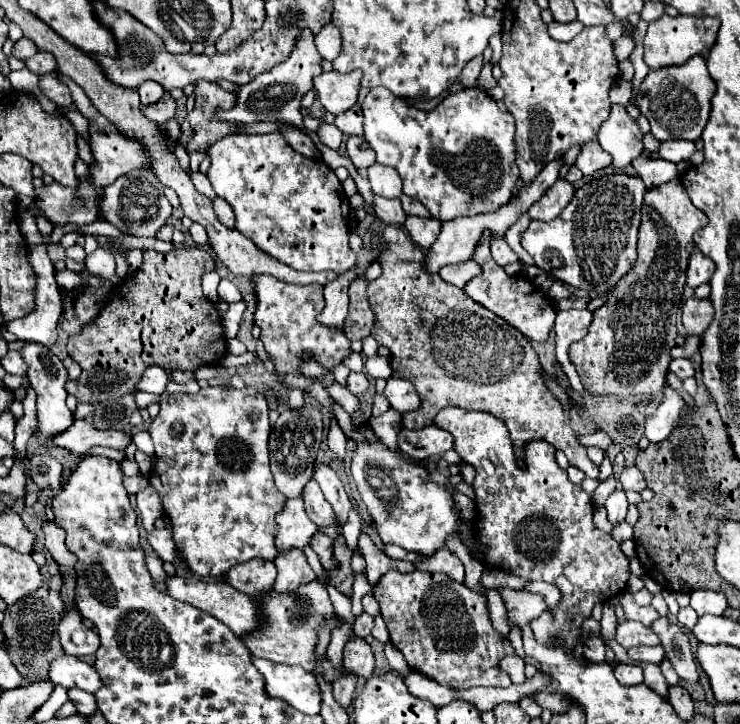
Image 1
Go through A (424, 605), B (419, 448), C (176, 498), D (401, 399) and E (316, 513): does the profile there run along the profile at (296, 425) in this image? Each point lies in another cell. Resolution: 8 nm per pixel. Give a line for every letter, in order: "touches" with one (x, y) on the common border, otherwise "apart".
A: apart
B: apart
C: touches (270, 468)
D: apart
E: touches (304, 486)

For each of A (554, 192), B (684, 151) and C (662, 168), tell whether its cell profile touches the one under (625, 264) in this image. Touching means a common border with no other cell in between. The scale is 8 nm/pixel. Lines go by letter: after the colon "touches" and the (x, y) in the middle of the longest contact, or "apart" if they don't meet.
A: touches (559, 213)
B: apart
C: touches (643, 181)

